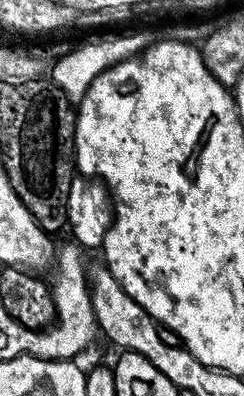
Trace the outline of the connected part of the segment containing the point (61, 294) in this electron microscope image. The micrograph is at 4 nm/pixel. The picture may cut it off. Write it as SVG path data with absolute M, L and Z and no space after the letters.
M76 245L60 251L60 276L51 284L52 297L56 301L54 325L47 328L48 351L53 359L75 360L96 339L98 335L98 307L93 300L90 283L84 280L84 263L80 260L81 248Z

